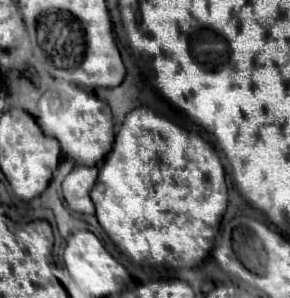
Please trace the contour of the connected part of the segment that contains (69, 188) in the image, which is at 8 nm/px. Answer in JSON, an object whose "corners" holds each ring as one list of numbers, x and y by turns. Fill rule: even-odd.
{"corners":[[76,166,62,182,64,200,74,212,94,214,94,204,90,200,90,190,98,178,98,168]]}

